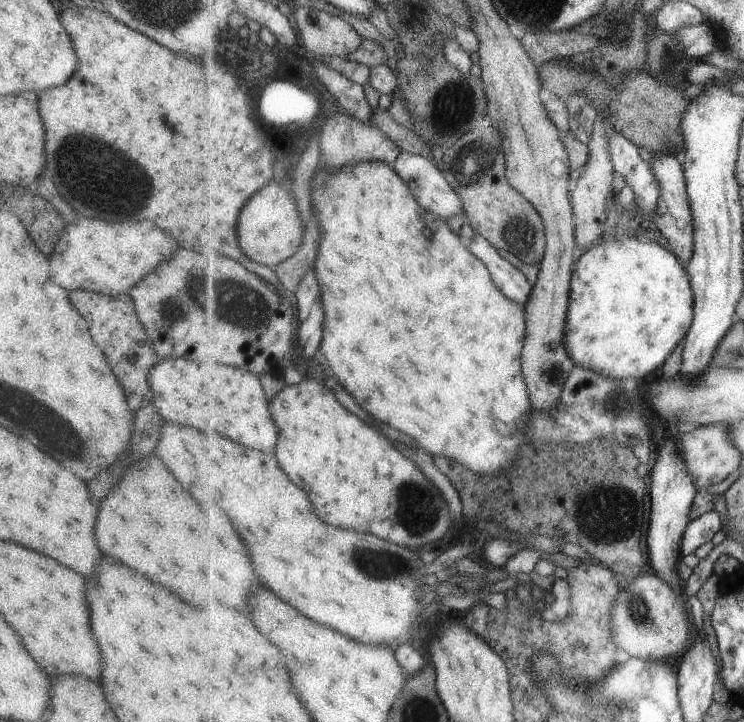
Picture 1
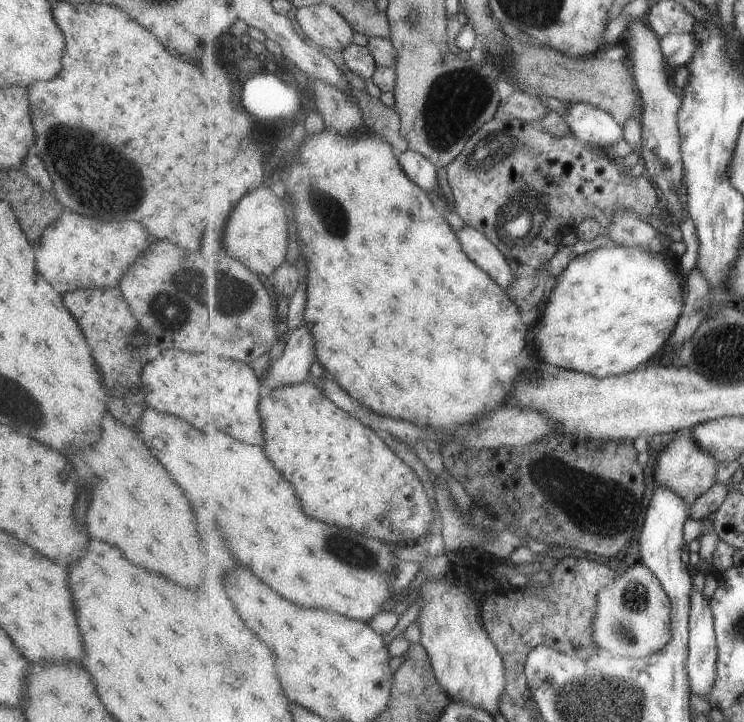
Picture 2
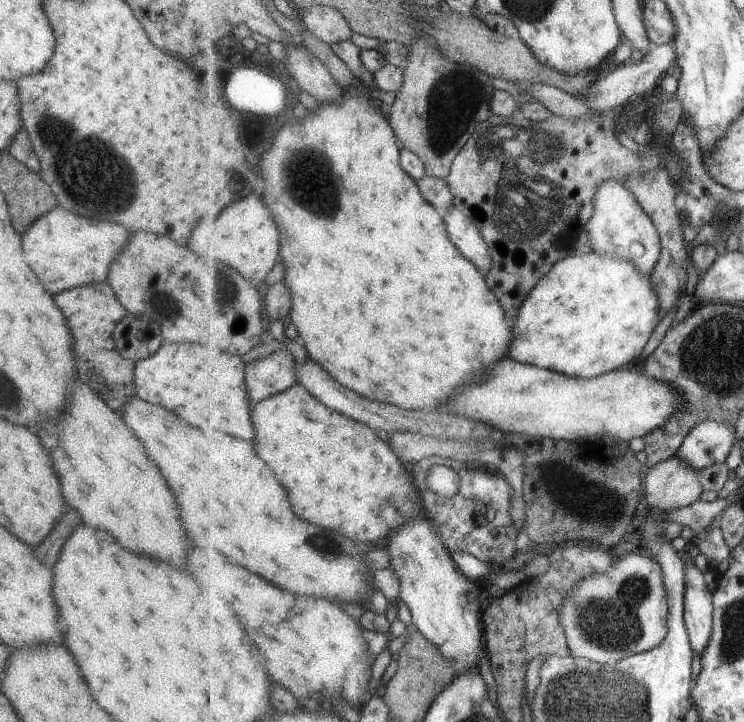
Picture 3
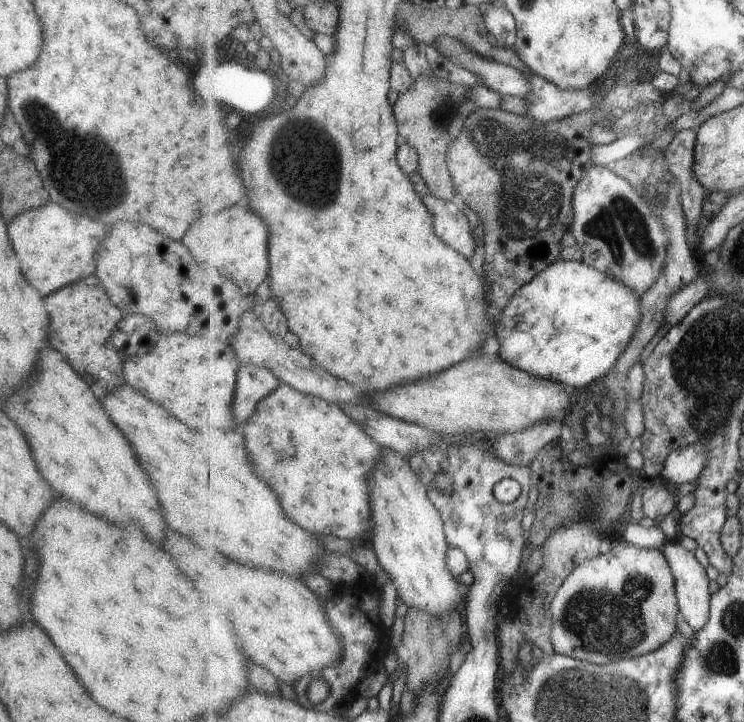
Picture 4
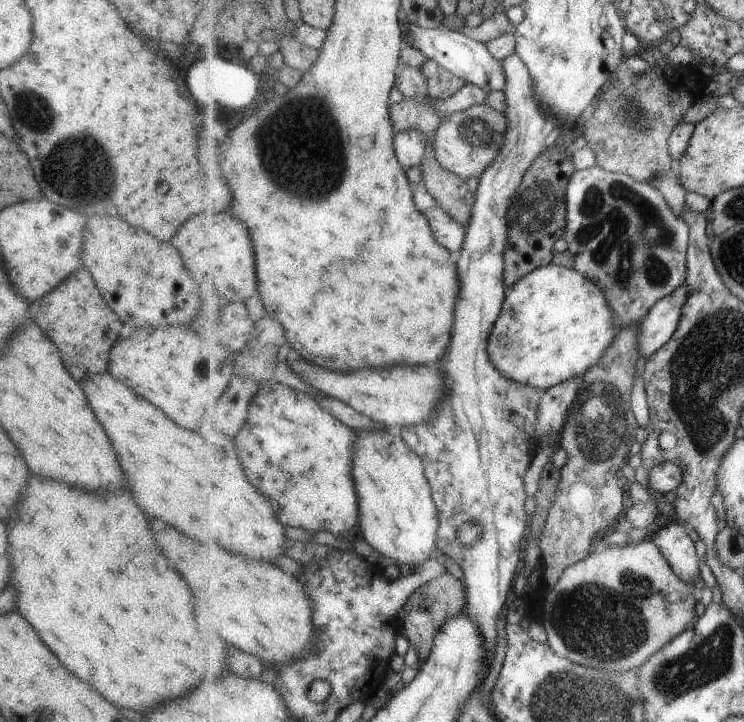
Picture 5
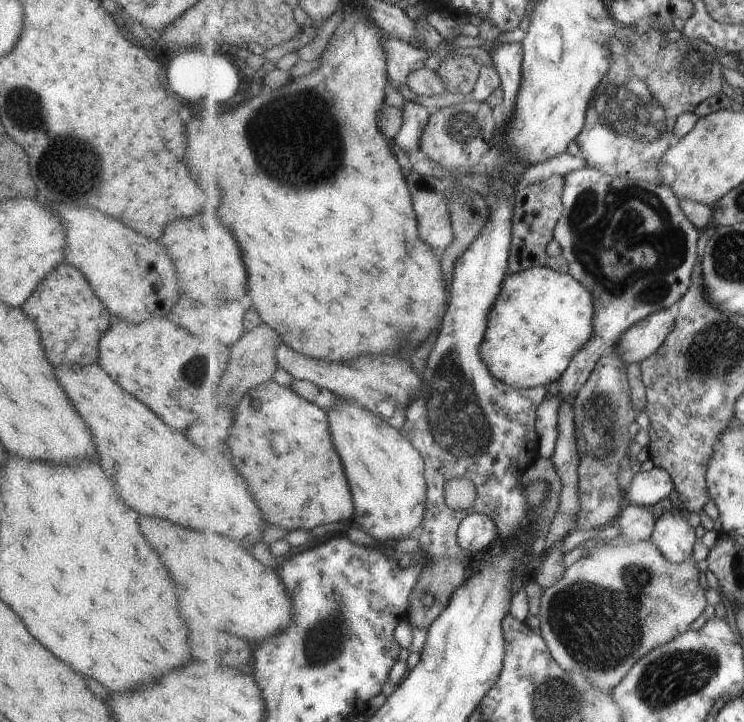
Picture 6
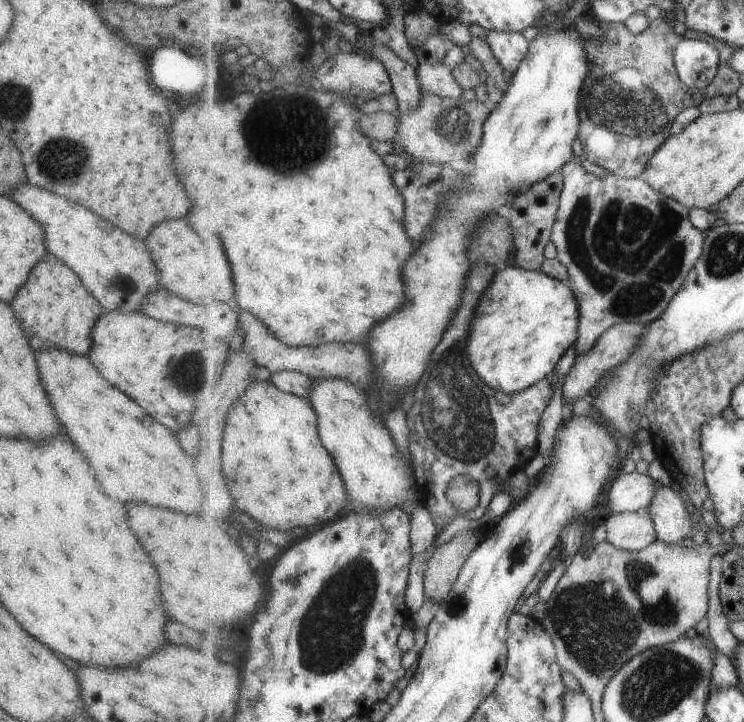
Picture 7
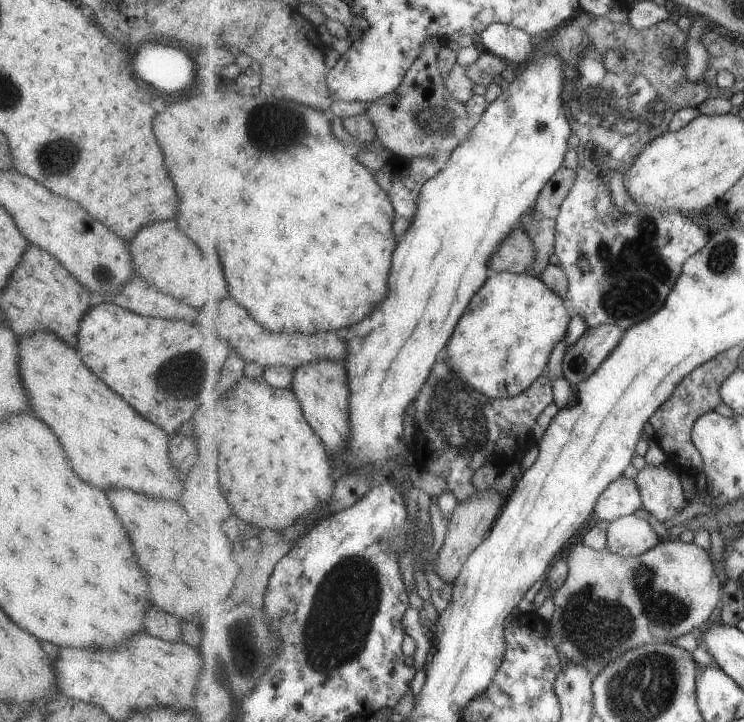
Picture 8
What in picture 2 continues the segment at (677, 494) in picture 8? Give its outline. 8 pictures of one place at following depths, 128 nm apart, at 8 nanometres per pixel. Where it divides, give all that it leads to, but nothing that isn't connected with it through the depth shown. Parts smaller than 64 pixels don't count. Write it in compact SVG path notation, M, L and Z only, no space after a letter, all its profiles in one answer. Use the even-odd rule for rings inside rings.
M697 588L692 592L689 626L688 668L691 690L693 694L707 699L717 680L718 644L711 599L707 599L702 590L698 591Z

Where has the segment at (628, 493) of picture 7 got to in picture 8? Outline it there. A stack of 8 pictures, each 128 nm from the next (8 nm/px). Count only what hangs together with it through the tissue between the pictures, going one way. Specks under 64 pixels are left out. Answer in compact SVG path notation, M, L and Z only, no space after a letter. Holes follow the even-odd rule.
M622 475L601 494L593 516L611 524L616 519L641 513L643 509L644 501L638 483L635 479Z

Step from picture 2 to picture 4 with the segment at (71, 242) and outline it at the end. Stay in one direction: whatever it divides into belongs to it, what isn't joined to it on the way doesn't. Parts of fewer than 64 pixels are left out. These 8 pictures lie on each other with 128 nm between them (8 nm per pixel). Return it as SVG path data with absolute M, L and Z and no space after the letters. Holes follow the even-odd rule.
M51 201L23 210L7 224L11 246L19 256L19 270L41 296L94 274L95 250L107 230L105 224L69 212Z

